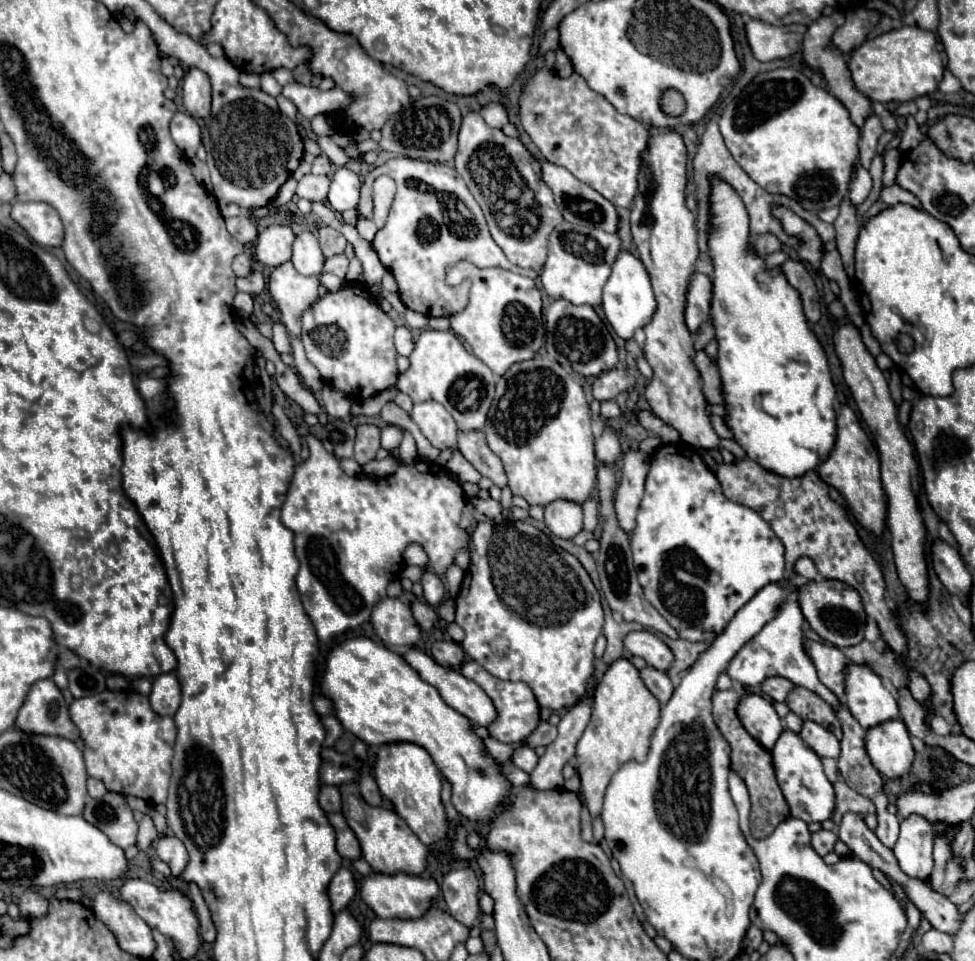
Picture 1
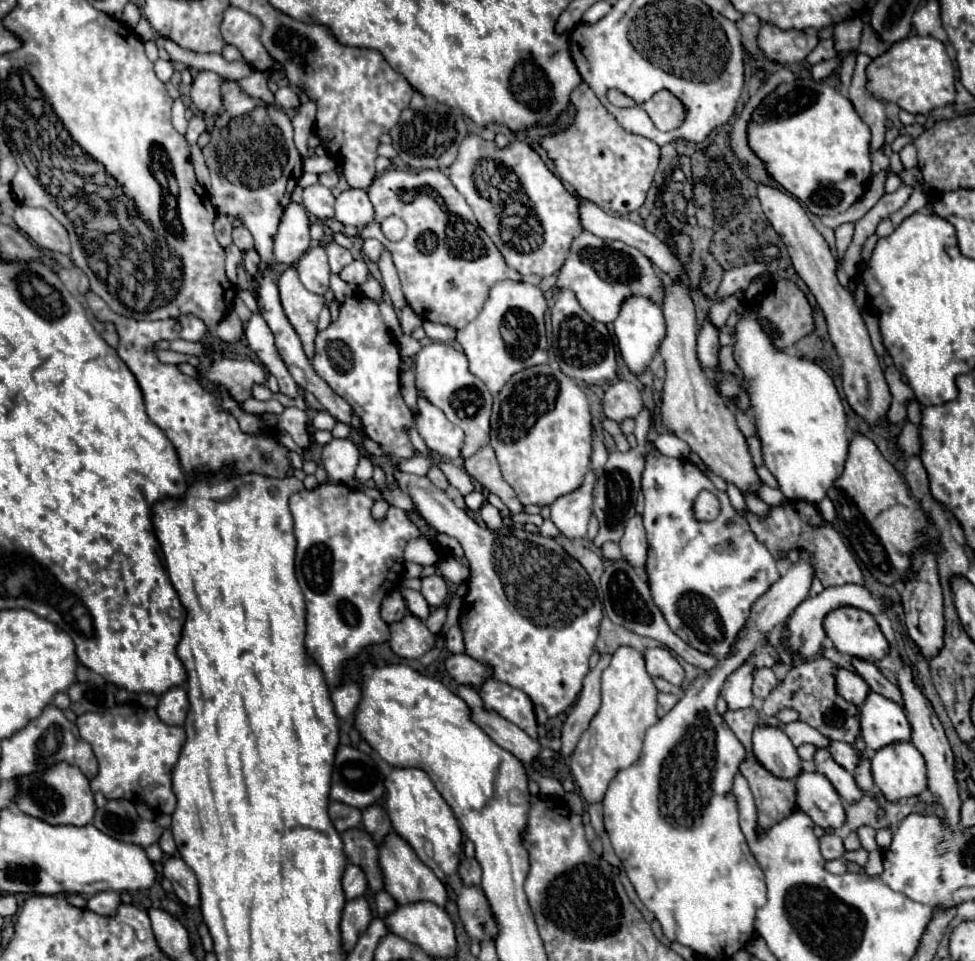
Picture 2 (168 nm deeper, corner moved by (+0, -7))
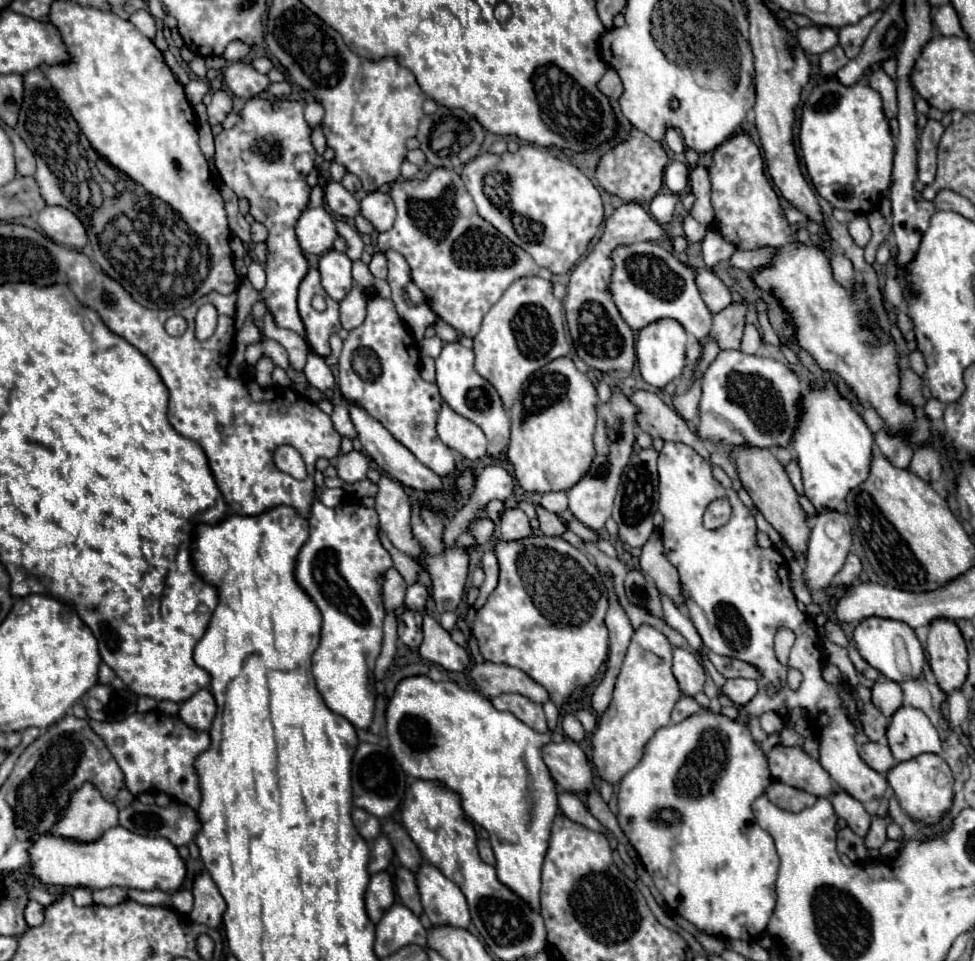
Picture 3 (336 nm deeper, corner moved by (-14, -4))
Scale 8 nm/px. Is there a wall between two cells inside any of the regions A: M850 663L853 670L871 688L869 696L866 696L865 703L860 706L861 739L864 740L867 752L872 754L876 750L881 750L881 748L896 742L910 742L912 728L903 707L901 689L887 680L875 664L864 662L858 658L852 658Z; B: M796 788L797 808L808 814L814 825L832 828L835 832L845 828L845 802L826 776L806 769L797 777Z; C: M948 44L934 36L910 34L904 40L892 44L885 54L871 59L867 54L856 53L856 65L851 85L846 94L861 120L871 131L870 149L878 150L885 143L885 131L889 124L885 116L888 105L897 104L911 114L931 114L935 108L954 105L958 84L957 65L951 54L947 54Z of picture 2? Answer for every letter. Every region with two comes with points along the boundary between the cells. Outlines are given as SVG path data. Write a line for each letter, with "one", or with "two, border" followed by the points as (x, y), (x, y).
A: two, border (871, 691), (888, 697), (902, 706)
B: one
C: two, border (872, 59), (865, 68), (867, 77), (866, 87), (877, 98), (888, 104)

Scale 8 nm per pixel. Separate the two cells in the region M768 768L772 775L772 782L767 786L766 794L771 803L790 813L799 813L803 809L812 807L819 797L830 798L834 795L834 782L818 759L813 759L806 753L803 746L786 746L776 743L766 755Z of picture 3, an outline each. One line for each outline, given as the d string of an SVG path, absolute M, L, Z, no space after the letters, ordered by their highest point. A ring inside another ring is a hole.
M776 743L766 755L772 780L786 783L815 797L834 795L834 782L818 759L806 753L803 746L786 746Z
M772 780L768 784L766 794L771 803L790 813L799 813L805 808L812 807L818 799L815 794L807 793L807 791L776 780Z

